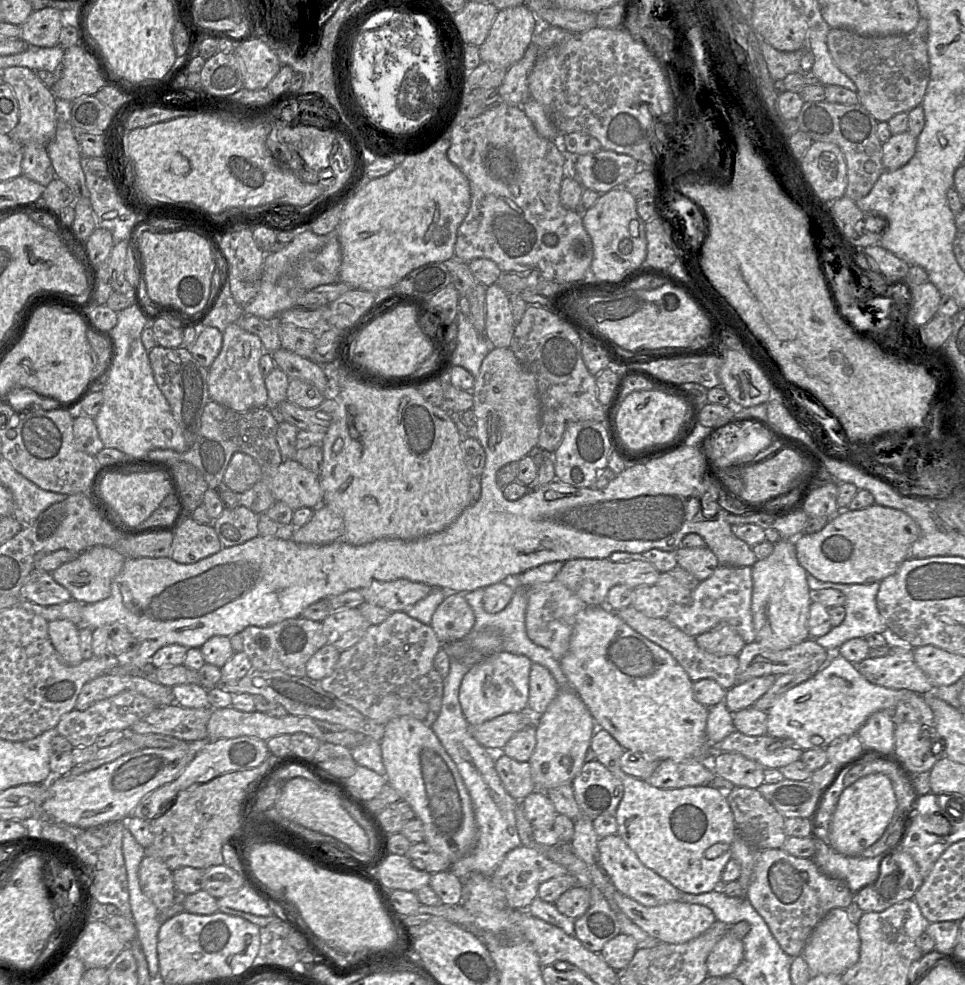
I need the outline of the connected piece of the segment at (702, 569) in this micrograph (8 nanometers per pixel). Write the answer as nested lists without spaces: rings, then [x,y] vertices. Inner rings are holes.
[[[679,547],[674,551],[678,566],[694,575],[699,581],[710,577],[719,566],[719,561],[713,551],[705,547]]]

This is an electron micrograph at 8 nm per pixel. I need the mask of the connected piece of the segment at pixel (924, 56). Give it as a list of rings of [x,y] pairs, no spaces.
[[[831,28],[826,38],[836,66],[857,87],[860,103],[879,121],[921,105],[930,78],[927,44],[914,32],[904,35],[868,37],[851,30]]]

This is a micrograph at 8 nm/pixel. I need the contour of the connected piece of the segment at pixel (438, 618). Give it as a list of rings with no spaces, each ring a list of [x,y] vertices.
[[[463,594],[449,595],[435,610],[431,628],[444,645],[465,638],[475,624],[471,606]]]

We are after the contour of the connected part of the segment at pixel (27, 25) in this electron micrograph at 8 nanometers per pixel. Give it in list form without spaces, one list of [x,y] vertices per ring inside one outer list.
[[[59,9],[34,10],[21,25],[19,38],[36,47],[54,47],[59,44],[62,26],[63,15]]]

